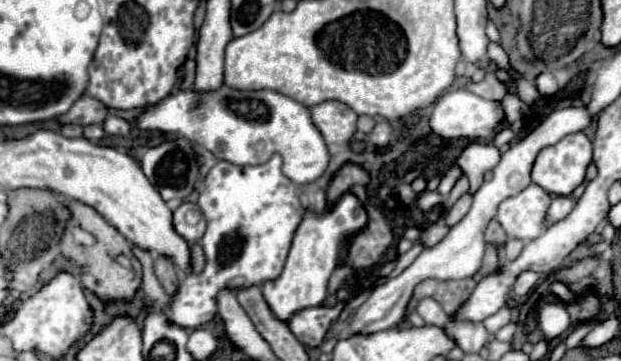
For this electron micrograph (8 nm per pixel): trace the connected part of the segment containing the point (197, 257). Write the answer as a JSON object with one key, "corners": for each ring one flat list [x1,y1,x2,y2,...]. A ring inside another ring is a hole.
{"corners":[[191,242,191,244,189,244,189,250,191,250,191,262,189,262,191,270,193,270,193,272,201,272,201,270,205,268,205,262,207,262,201,244,199,244,199,242]]}

